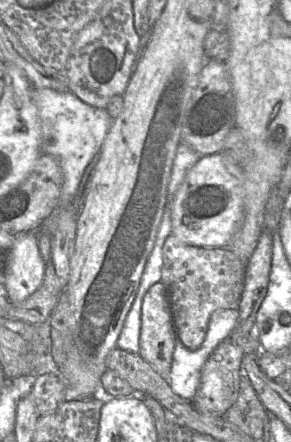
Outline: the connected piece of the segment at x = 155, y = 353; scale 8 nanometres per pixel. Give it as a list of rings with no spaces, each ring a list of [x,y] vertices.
[[[161,281],[148,289],[141,312],[139,354],[168,381],[177,335],[166,288]]]

